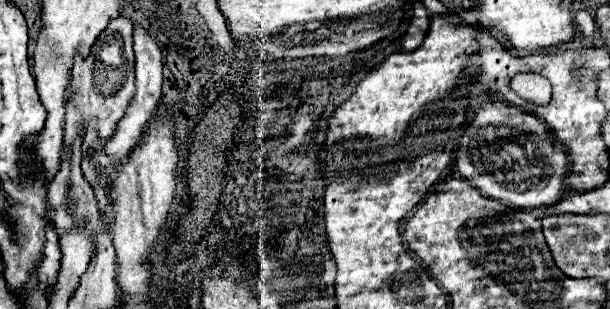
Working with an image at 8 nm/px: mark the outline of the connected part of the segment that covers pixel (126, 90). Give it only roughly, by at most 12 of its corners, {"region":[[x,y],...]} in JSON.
{"region":[[110,20],[72,66],[64,142],[108,134],[134,96],[132,22]]}

